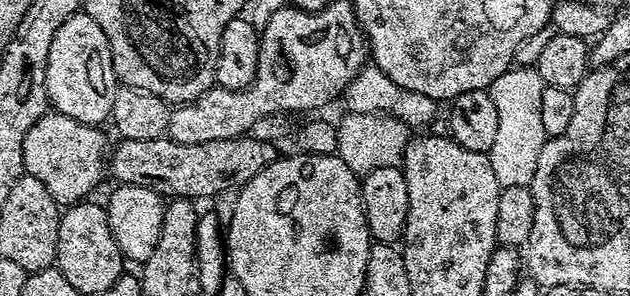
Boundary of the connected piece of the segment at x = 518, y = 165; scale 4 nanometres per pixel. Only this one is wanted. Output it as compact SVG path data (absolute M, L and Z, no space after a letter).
M515 68L496 79L492 86L496 111L500 115L500 127L496 131L496 143L488 154L492 171L496 171L499 186L529 186L536 171L536 159L548 140L544 123L540 119L540 99L543 91L540 75L533 68Z

